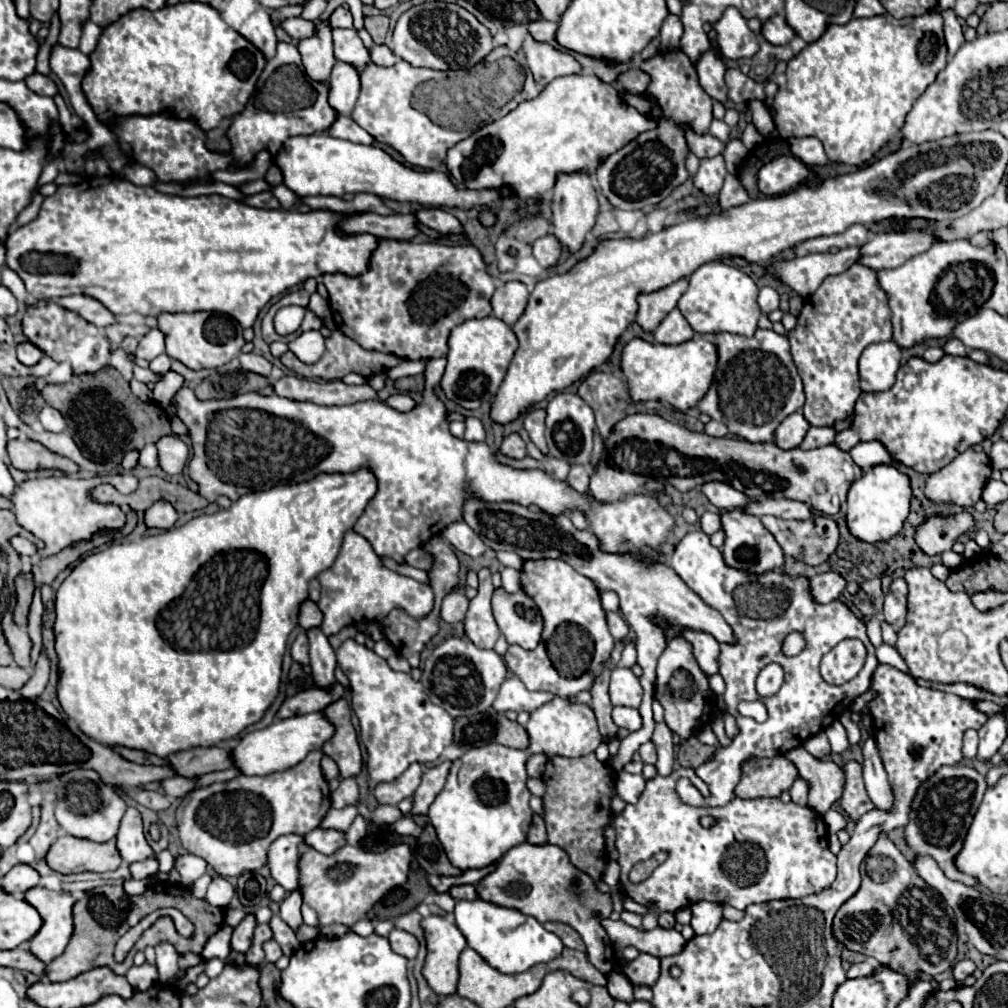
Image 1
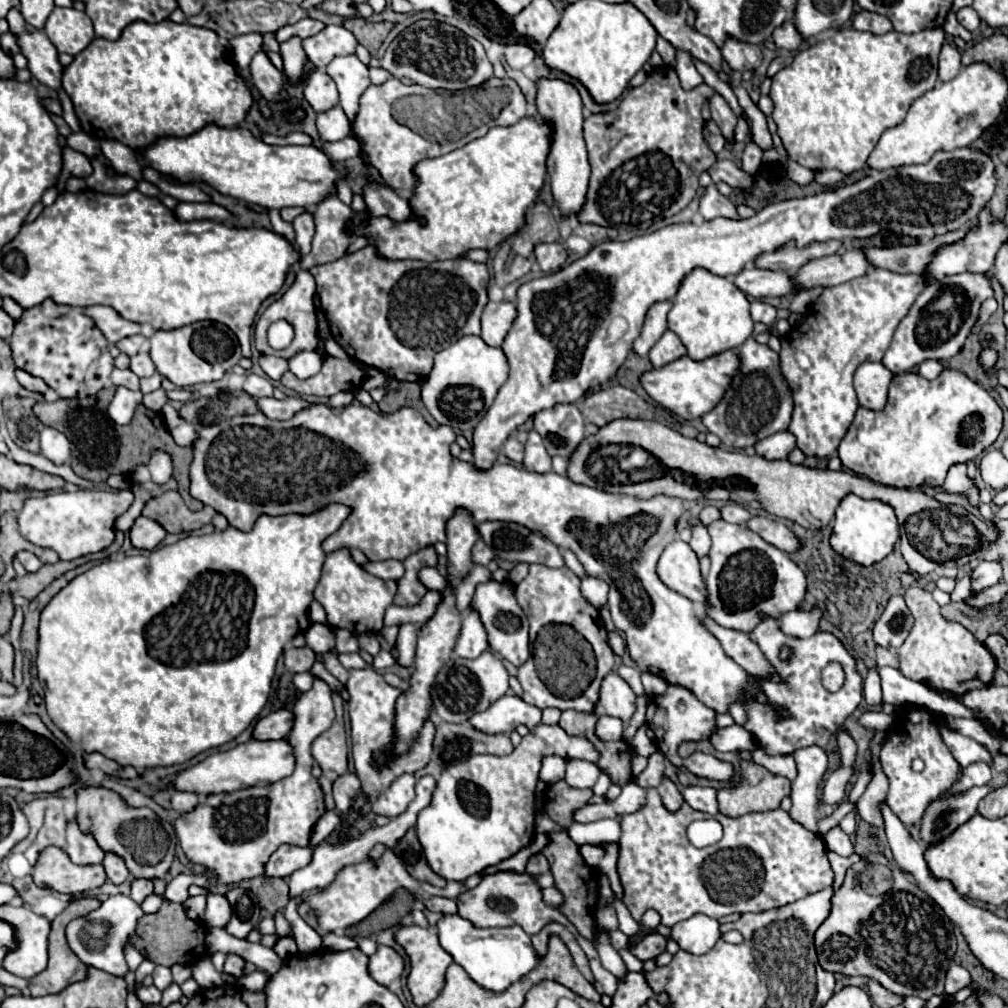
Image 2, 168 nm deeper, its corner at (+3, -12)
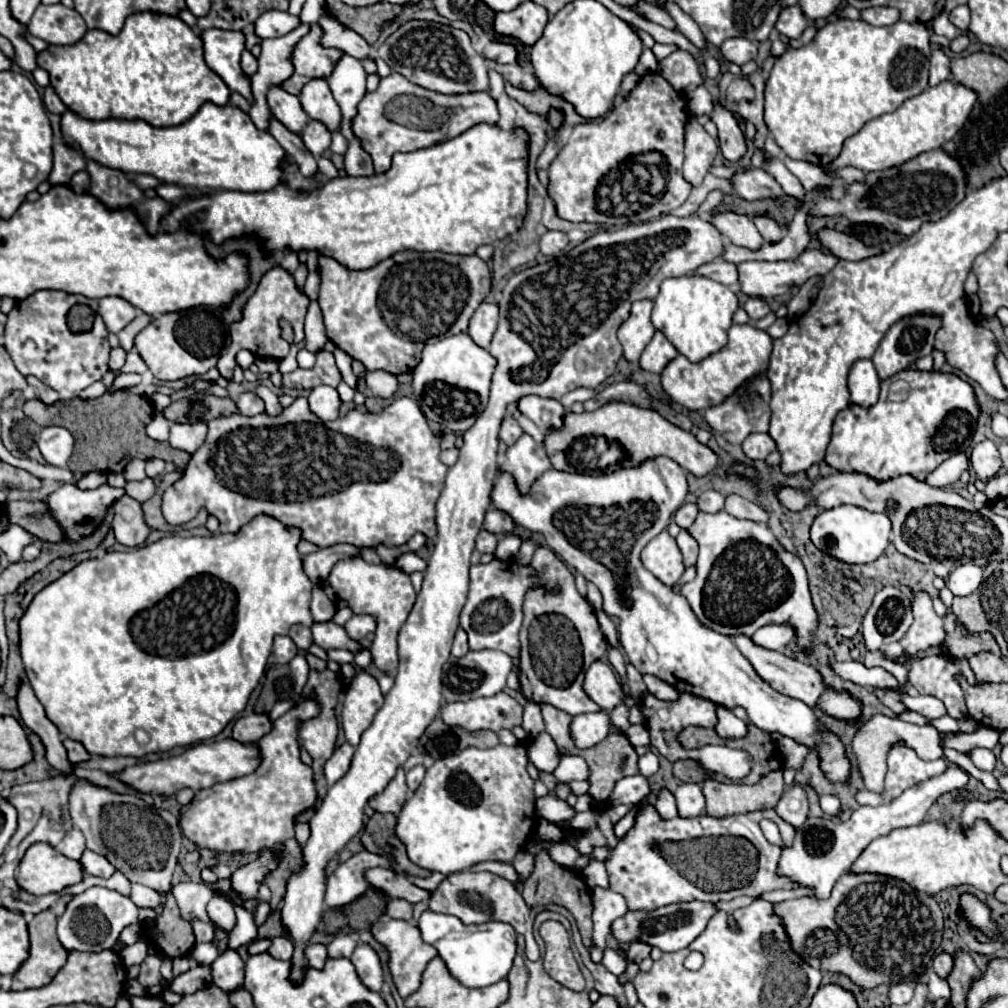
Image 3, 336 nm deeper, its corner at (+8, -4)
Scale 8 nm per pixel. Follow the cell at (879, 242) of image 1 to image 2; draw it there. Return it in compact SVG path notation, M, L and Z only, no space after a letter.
M849 249L843 255L829 255L823 259L809 261L801 269L795 271L793 281L795 289L811 289L811 287L831 287L841 285L845 281L863 277L871 269L869 259L863 249Z

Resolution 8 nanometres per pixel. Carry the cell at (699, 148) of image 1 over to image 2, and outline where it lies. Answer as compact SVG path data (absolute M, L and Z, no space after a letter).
M727 159L717 161L707 173L711 175L713 183L725 181L725 183L729 183L731 187L741 187L741 189L747 189L747 187L753 185L753 177L747 175L745 171L741 171L733 161L727 161Z

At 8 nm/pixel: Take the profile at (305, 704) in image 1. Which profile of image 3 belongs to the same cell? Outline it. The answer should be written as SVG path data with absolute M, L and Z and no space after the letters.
M248 715L248 717L240 717L234 727L232 727L232 739L248 745L248 743L256 743L262 735L266 735L272 729L272 723L268 719L268 715Z

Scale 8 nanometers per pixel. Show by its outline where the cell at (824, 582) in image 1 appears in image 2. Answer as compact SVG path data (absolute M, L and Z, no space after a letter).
M819 605L811 609L793 609L793 613L783 613L779 623L783 633L795 637L811 637L819 629L819 621L823 617L823 609Z

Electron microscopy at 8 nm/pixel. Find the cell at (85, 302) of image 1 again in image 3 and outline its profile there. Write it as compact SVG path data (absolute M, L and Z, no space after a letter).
M104 297L98 301L98 313L102 315L108 331L118 333L136 317L138 311L122 297Z

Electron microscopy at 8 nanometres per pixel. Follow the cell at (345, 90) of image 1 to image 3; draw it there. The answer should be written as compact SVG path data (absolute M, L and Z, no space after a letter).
M310 121L306 125L306 129L302 131L302 141L304 141L304 147L314 155L314 157L320 157L328 147L330 147L330 137L332 133L318 121Z

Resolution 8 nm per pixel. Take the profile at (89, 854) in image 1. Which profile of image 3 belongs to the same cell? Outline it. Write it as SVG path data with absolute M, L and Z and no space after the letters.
M36 843L24 853L16 875L16 883L20 885L20 889L32 895L56 893L80 881L80 863L64 857L54 847L44 843Z

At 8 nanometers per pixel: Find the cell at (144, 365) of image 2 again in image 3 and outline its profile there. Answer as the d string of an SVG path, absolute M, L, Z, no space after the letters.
M132 349L132 351L126 355L126 363L124 363L124 367L122 367L120 371L122 371L122 373L144 373L144 371L148 371L148 367L146 367L146 363L142 361L142 357L138 355L138 351Z

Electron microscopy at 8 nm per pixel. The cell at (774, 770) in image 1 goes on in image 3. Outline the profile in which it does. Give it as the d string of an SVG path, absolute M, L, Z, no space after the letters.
M774 771L762 777L756 785L726 785L714 779L706 779L702 783L702 793L706 797L706 813L720 819L758 809L772 809L780 801L782 791L782 771Z

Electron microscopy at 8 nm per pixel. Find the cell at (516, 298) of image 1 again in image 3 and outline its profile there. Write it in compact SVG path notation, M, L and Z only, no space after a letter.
M484 301L474 311L466 333L474 339L476 345L486 349L490 345L490 341L492 341L492 335L494 335L496 327L498 327L498 305Z

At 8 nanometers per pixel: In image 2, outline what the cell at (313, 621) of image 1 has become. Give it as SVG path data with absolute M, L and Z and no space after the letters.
M311 623L303 635L305 635L307 647L311 647L315 653L325 653L335 647L335 633L329 625Z

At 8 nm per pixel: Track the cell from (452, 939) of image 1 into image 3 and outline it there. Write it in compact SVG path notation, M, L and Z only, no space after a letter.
M380 917L372 927L370 927L374 939L378 943L382 943L388 951L388 967L392 973L392 981L400 993L402 999L406 999L410 993L414 993L420 987L420 979L422 973L428 965L430 959L436 957L436 949L428 943L422 941L420 937L420 929L408 921L398 921L398 919L390 919L390 917Z

